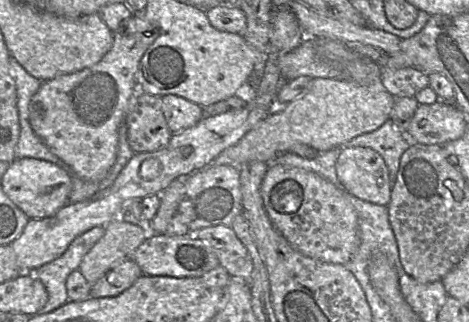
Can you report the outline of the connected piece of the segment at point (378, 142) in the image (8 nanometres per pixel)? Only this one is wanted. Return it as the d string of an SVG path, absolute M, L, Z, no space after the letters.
M388 119L377 130L355 137L345 147L366 147L379 153L386 163L393 186L401 156L410 147L411 142L393 120Z

